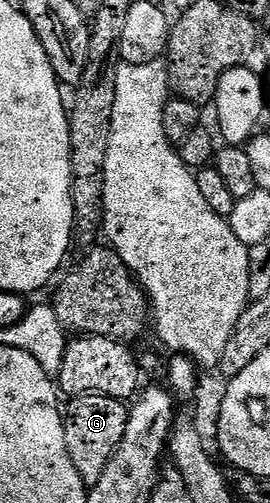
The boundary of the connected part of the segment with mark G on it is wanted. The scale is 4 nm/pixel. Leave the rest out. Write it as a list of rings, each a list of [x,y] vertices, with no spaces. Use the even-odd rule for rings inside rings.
[[[76,396],[64,408],[64,438],[68,442],[68,458],[72,458],[72,466],[80,474],[87,486],[100,482],[104,470],[108,470],[108,462],[112,462],[112,454],[120,446],[124,438],[124,430],[128,426],[131,409],[121,400],[111,396]]]

